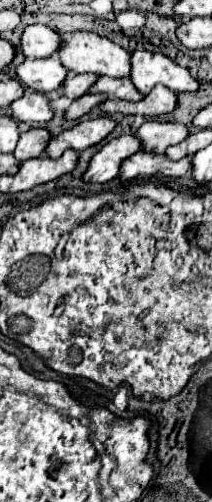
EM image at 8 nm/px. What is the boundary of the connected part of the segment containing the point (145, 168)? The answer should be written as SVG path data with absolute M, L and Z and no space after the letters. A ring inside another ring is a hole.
M137 152L121 162L121 180L133 180L133 178L153 178L153 176L169 176L179 178L185 176L191 168L191 158L183 158L177 162L169 162L169 158L159 154L145 154Z

